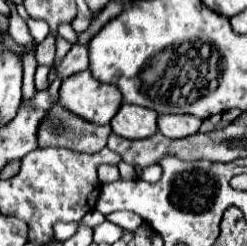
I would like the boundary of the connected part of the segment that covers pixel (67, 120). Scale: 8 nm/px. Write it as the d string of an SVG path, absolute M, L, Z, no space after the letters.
M61 103L45 111L39 125L39 147L69 147L79 153L95 153L107 145L111 125L95 125L75 117Z

